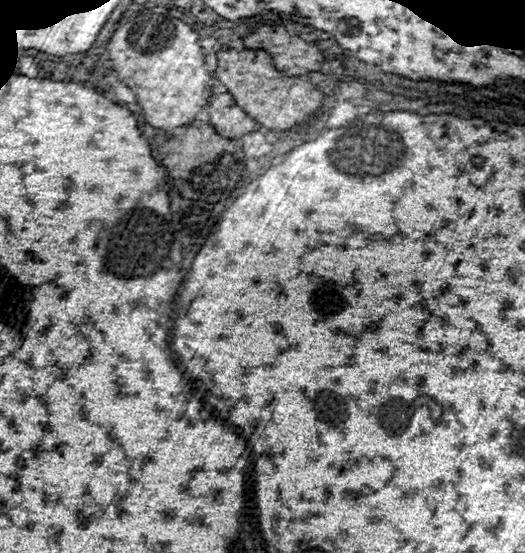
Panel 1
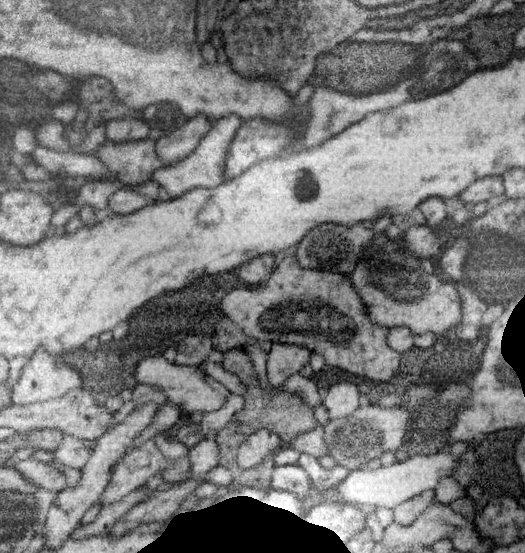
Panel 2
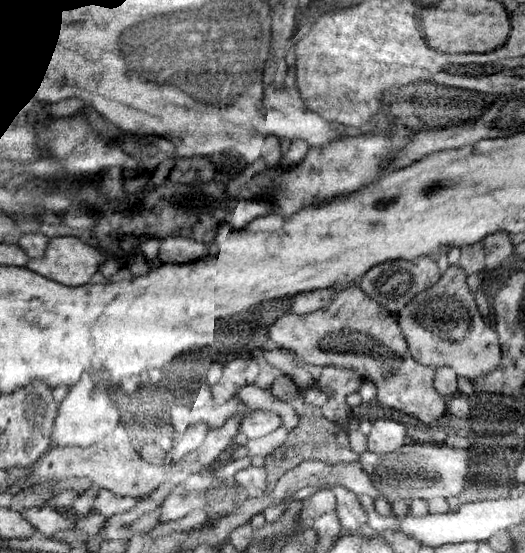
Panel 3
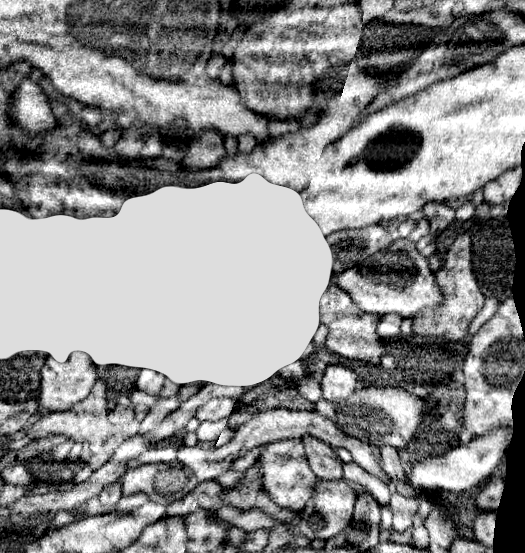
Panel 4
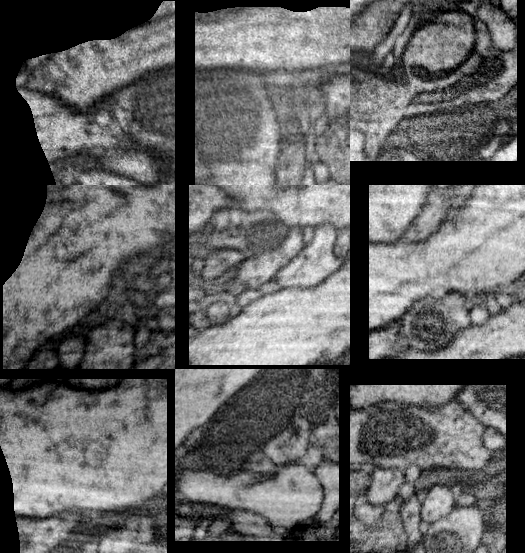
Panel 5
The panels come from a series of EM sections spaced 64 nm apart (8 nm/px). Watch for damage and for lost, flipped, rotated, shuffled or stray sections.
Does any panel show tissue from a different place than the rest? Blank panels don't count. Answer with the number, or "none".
1

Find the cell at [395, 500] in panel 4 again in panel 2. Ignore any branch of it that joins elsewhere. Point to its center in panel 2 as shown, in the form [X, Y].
[406, 513]

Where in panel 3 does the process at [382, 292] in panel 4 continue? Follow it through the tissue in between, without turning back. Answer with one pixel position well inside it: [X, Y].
[442, 326]

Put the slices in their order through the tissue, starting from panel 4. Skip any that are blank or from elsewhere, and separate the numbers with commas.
4, 3, 2, 5

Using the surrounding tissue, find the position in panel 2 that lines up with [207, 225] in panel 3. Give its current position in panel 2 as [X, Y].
[149, 177]

